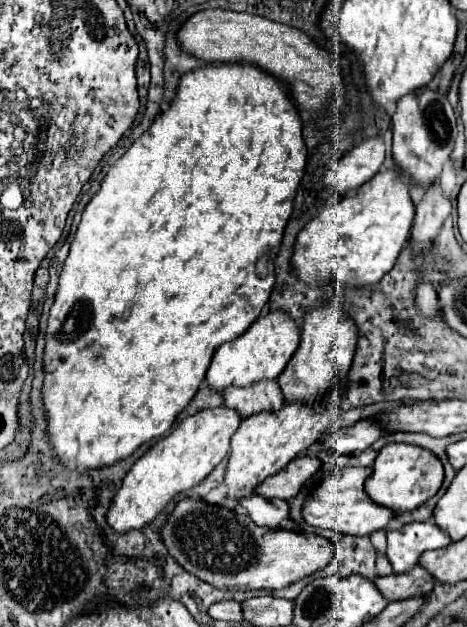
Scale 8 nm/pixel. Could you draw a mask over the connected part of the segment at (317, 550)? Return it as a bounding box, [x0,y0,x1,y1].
[161,499,335,589]

